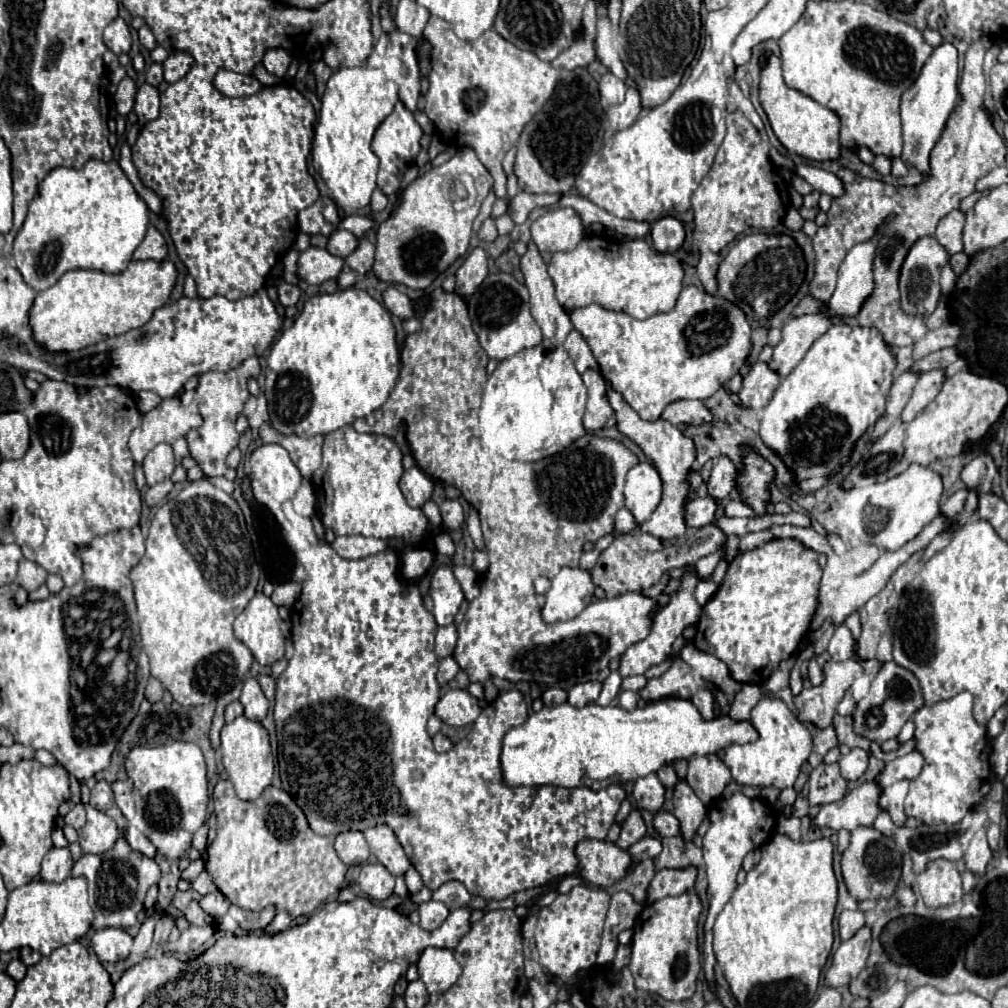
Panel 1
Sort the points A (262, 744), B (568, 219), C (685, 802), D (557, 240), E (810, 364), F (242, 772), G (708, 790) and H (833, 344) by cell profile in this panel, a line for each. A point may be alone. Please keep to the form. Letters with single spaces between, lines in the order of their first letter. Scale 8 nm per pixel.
A F
B D
C
E H
G

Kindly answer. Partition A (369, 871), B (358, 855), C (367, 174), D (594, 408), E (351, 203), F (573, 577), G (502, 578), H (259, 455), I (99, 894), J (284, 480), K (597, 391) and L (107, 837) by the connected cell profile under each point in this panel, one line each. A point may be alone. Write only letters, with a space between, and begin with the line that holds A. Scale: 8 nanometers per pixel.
A
B
C E
D K
F
G
H J
I
L

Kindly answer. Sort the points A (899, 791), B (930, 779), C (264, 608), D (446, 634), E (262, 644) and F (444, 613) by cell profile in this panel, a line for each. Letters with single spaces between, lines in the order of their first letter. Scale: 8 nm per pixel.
A
B
C E
D
F

